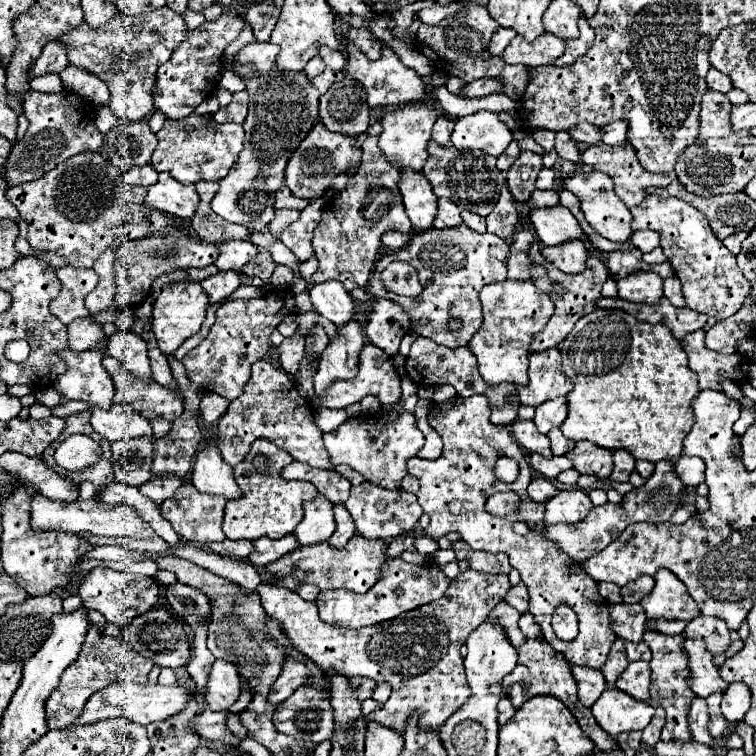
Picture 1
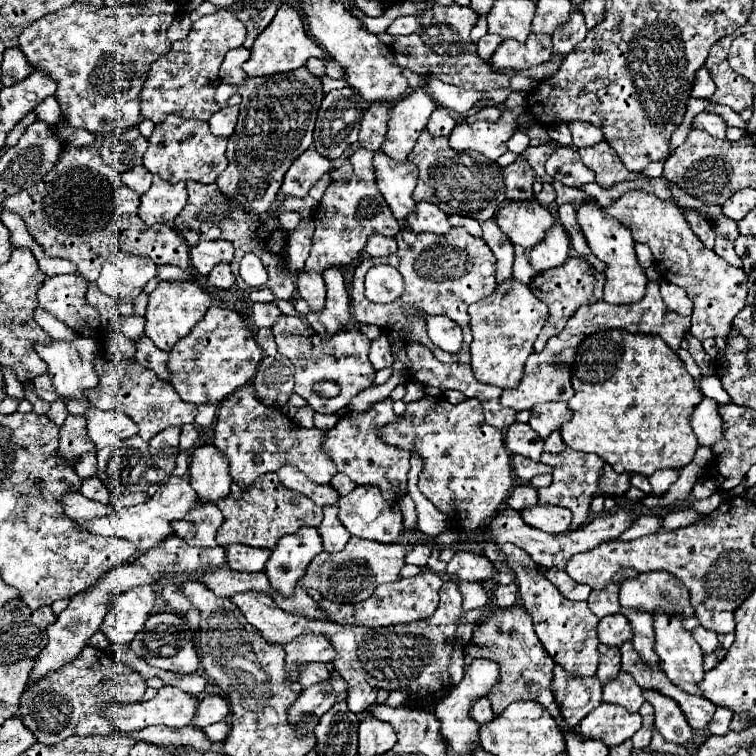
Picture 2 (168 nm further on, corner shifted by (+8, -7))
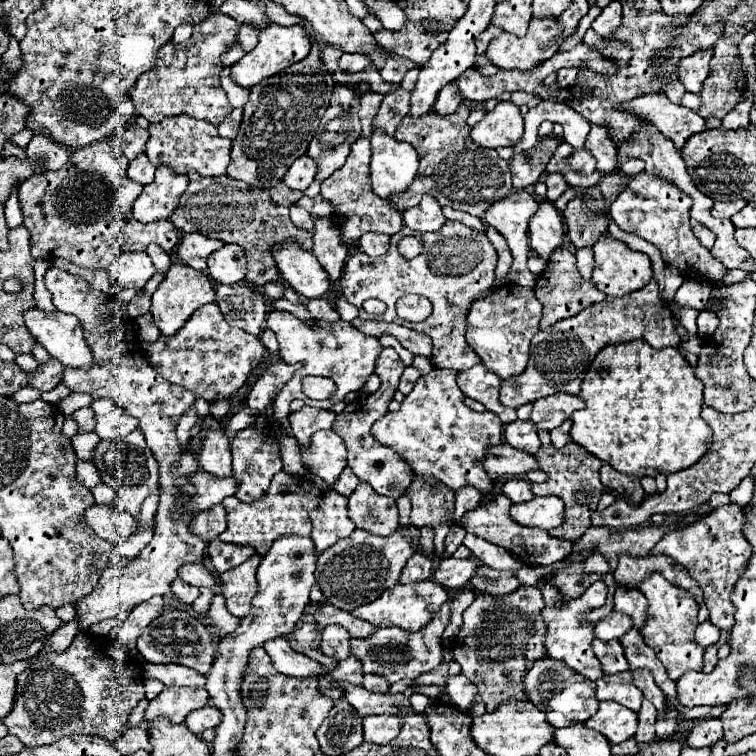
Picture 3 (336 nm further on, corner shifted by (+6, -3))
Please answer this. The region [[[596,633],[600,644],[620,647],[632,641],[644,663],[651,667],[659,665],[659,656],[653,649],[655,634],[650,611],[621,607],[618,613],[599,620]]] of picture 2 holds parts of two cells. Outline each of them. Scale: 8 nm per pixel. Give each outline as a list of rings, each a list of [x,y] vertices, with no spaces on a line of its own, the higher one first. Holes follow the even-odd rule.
[[[621,607],[618,612],[624,615],[633,628],[632,642],[635,651],[643,658],[644,663],[649,664],[651,667],[658,666],[659,656],[653,649],[655,634],[651,612],[626,607]]]
[[[619,612],[600,619],[596,633],[600,644],[615,647],[620,647],[621,644],[632,641],[633,638],[633,628],[624,615]]]

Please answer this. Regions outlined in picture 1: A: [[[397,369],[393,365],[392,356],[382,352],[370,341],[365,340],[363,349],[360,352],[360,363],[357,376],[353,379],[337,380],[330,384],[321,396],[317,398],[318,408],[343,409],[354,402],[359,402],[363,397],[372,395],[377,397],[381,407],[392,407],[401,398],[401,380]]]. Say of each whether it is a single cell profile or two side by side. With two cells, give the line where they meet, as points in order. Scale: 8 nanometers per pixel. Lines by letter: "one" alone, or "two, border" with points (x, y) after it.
A: one

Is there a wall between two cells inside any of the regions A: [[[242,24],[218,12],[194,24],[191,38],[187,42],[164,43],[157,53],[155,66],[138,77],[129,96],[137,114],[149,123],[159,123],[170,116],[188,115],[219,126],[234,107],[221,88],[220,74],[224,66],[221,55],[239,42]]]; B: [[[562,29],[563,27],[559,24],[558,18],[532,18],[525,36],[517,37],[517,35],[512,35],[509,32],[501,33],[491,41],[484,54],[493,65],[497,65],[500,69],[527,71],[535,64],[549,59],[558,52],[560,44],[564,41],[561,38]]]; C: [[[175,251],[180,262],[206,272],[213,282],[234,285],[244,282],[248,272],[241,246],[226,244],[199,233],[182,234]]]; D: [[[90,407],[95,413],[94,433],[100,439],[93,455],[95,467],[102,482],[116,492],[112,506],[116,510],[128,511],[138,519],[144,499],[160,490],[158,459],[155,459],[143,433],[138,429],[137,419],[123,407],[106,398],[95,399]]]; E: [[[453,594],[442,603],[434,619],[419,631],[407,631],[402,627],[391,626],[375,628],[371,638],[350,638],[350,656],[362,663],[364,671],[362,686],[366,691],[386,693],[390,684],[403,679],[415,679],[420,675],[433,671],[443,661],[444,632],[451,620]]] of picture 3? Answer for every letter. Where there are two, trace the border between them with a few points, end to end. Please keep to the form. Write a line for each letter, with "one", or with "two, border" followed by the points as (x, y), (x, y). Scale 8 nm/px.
A: one
B: one
C: two, border (225, 244), (220, 246), (206, 259), (207, 272)
D: two, border (137, 429), (134, 428), (125, 436), (119, 438), (100, 440)
E: two, border (364, 674), (380, 674), (389, 684)

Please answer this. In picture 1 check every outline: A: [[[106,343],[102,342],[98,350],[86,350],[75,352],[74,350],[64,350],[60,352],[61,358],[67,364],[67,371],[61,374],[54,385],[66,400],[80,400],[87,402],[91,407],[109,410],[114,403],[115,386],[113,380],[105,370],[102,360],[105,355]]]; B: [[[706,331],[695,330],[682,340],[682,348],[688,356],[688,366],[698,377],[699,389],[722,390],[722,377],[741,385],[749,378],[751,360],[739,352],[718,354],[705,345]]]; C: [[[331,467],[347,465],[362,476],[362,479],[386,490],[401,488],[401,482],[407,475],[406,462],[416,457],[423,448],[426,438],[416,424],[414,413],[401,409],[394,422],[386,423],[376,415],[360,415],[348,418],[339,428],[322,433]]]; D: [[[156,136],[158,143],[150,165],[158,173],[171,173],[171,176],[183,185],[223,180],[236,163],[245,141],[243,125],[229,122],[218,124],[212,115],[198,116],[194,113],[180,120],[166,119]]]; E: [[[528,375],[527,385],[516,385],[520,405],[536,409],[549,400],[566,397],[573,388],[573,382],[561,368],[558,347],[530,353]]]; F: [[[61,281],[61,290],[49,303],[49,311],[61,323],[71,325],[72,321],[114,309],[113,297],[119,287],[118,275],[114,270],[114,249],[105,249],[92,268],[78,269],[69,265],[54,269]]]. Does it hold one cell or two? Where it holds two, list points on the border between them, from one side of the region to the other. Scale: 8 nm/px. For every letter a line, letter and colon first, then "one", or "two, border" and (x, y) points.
A: one
B: one
C: one
D: one
E: one
F: two, border (91, 269), (97, 276), (97, 283), (84, 298), (84, 306), (90, 315)

